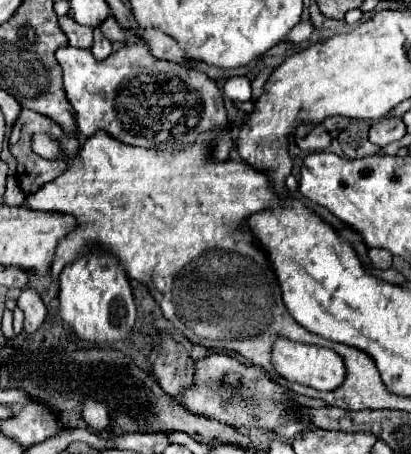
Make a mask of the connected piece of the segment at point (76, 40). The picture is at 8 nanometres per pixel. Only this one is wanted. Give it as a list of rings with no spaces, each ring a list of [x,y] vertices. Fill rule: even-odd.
[[[61,16],[59,26],[67,34],[69,46],[91,48],[91,44],[93,44],[93,28],[87,28],[87,26],[81,26],[81,24],[73,22],[71,16]]]

